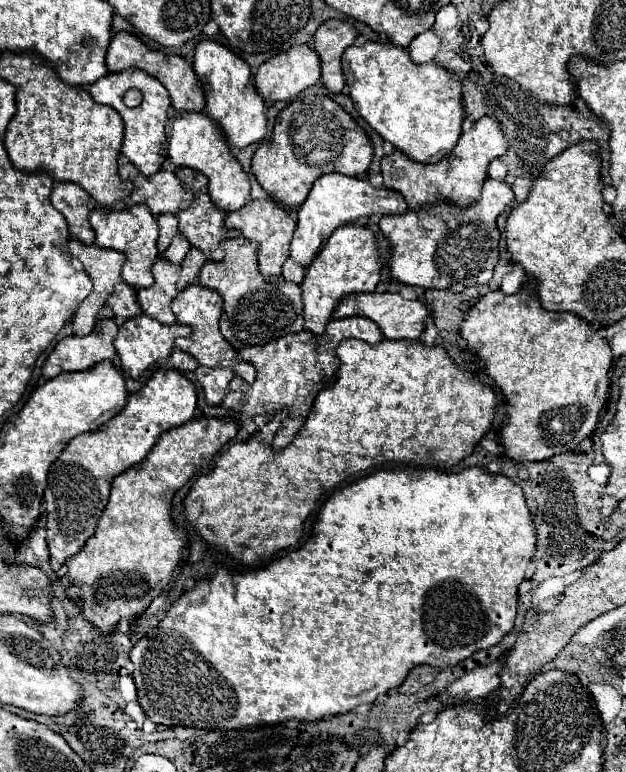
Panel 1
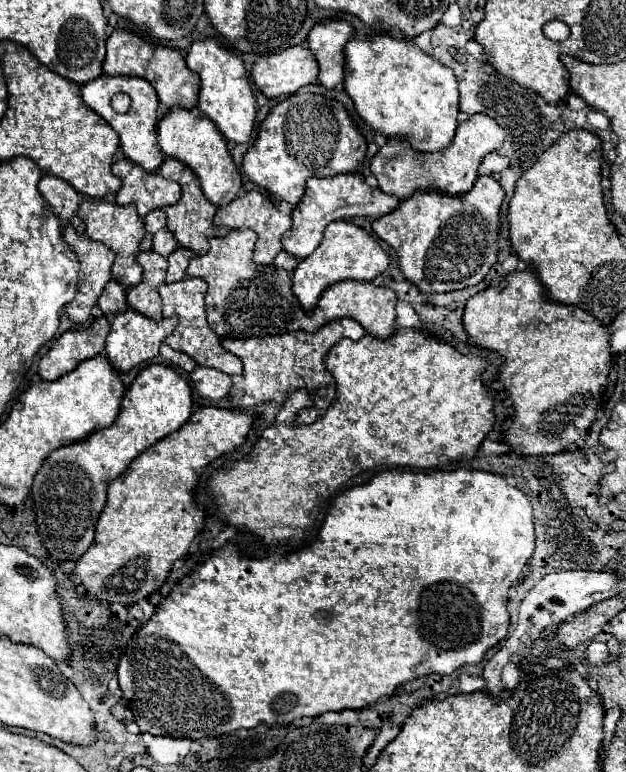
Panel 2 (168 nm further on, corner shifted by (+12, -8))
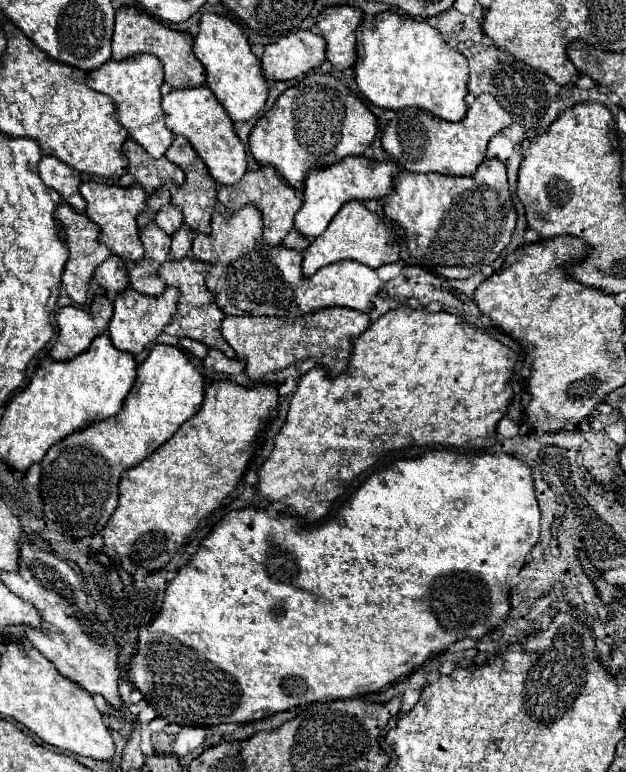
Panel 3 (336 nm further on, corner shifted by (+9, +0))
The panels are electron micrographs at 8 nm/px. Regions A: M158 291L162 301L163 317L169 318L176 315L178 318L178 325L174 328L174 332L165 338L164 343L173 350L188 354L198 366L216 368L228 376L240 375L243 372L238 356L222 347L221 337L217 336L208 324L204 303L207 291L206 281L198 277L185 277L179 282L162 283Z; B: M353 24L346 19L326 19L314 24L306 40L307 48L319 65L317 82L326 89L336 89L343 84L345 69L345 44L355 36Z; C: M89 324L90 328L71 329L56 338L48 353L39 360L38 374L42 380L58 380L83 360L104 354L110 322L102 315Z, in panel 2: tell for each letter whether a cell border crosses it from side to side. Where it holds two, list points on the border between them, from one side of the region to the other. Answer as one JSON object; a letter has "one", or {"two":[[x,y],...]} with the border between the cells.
{"A":"one","B":"one","C":"one"}

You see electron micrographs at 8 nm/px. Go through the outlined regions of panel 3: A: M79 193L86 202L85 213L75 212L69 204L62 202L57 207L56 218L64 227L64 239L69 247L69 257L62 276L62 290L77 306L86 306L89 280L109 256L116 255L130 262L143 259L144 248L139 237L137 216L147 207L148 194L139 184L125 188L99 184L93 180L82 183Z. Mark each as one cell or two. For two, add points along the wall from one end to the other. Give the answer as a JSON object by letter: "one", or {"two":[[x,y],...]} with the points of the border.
{"A":{"two":[[84,214],[99,228],[100,241],[112,254]]}}

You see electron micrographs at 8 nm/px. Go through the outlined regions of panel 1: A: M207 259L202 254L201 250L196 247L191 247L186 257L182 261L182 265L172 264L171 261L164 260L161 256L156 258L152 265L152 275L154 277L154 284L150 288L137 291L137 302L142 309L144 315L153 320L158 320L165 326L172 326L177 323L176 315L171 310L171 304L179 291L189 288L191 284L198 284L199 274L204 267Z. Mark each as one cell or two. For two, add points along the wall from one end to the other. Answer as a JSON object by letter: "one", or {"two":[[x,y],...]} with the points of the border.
{"A":{"two":[[181,265],[180,273],[175,283],[179,290]]}}

